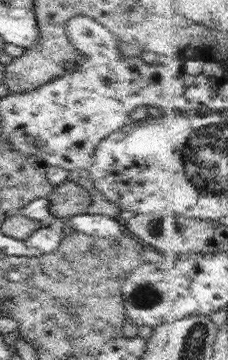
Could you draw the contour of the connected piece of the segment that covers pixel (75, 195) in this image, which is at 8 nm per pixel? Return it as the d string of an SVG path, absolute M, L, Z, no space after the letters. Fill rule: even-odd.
M67 179L61 185L54 186L52 194L48 196L49 210L65 220L73 215L83 214L92 203L89 193L81 185Z

